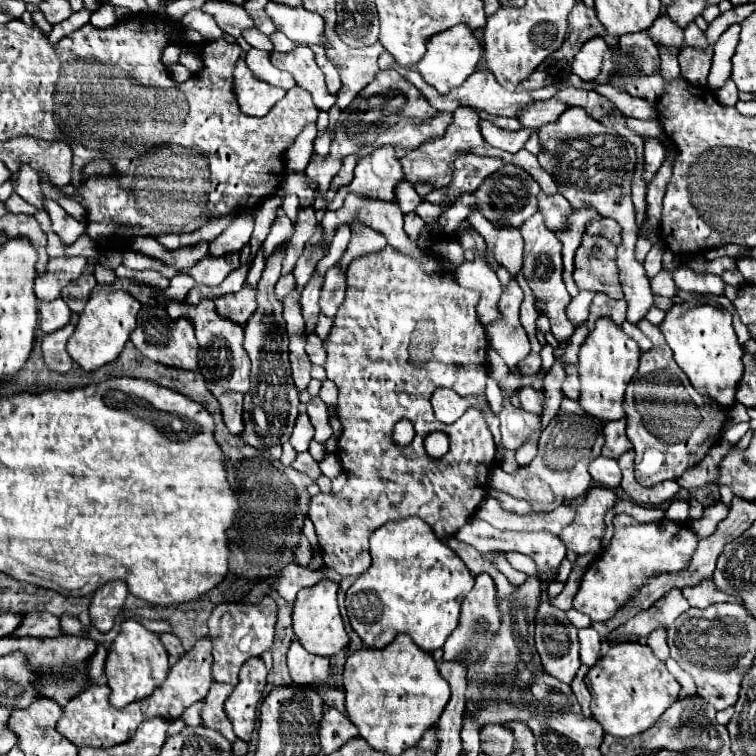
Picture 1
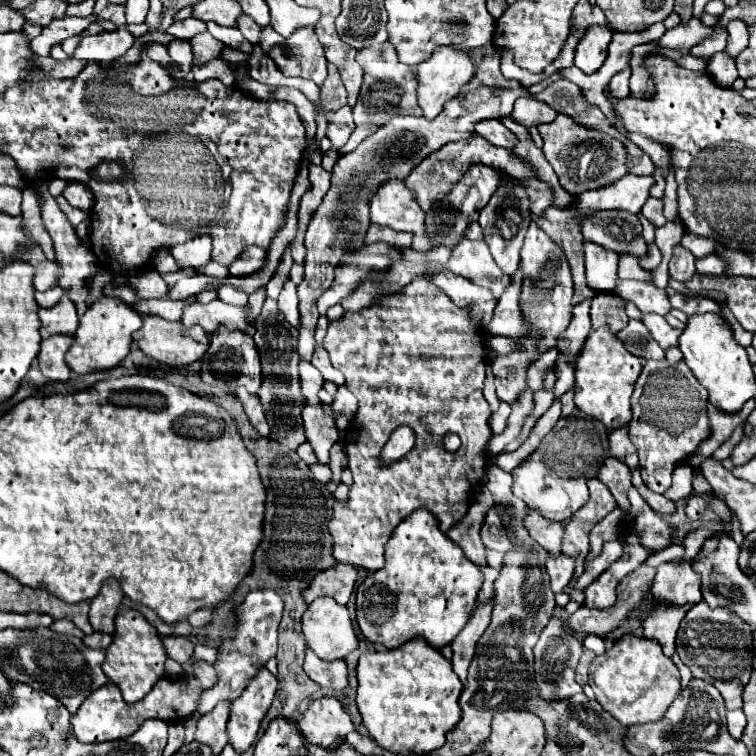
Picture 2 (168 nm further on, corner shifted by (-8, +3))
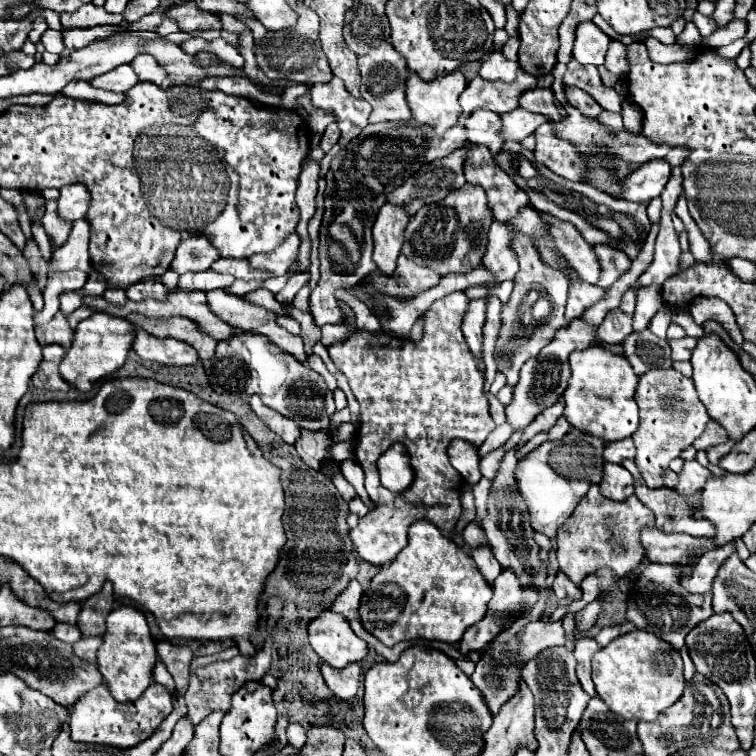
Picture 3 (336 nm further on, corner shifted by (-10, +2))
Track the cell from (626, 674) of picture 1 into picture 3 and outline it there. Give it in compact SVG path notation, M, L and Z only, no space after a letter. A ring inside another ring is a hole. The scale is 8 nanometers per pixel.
M640 629L616 637L592 657L592 679L600 699L624 719L652 721L676 703L684 691L682 669L682 657L670 643Z

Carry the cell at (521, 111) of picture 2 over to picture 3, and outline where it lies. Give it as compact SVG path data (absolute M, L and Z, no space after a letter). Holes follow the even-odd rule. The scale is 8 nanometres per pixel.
M518 107L516 111L508 111L508 115L500 115L502 119L502 127L500 133L504 137L504 141L524 141L540 123L546 123L544 115L538 113L530 113L522 107Z

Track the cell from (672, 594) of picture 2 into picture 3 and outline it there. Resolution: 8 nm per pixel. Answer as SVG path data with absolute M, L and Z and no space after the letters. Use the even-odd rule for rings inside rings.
M728 543L724 547L716 547L712 551L706 551L694 565L692 565L692 575L684 577L682 583L688 591L694 593L706 593L712 589L712 581L716 577L718 567L736 551L734 543Z

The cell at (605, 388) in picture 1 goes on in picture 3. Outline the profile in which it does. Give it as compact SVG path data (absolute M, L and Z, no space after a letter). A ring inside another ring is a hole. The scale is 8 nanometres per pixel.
M590 345L584 351L574 351L570 355L572 377L564 391L564 417L566 421L588 435L602 439L604 443L614 443L638 429L638 405L634 401L634 391L638 377L626 357L618 357L600 345Z

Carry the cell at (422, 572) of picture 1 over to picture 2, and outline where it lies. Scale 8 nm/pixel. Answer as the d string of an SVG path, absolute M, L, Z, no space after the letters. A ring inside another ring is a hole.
M424 508L414 510L394 528L394 534L386 544L384 558L384 568L372 572L356 590L356 622L362 634L370 642L384 644L386 648L398 648L416 636L424 638L438 650L452 644L474 610L476 594L484 582L480 568L464 556L462 548L440 530L438 520Z

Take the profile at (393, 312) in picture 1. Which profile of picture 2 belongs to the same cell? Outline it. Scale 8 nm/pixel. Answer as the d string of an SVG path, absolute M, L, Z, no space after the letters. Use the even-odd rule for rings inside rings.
M416 276L400 292L378 294L374 296L370 306L358 312L346 312L340 320L330 322L328 334L324 338L324 348L330 354L332 366L342 370L346 386L358 398L358 410L352 420L354 424L350 424L344 440L348 456L347 467L354 482L349 491L348 504L342 504L338 500L334 502L334 514L328 524L330 536L334 540L332 554L338 562L376 572L384 566L384 546L392 530L412 510L430 510L438 518L440 530L448 532L466 516L472 494L480 484L478 478L472 480L470 476L486 474L486 444L492 438L492 412L482 396L488 354L486 336L480 326L474 326L474 322L470 322L466 308L454 306L454 302L428 278ZM402 424L414 430L416 444L402 460L394 464L384 464L380 460L380 452L388 442L392 430ZM446 432L456 432L460 436L462 446L456 452L444 450L442 438Z

